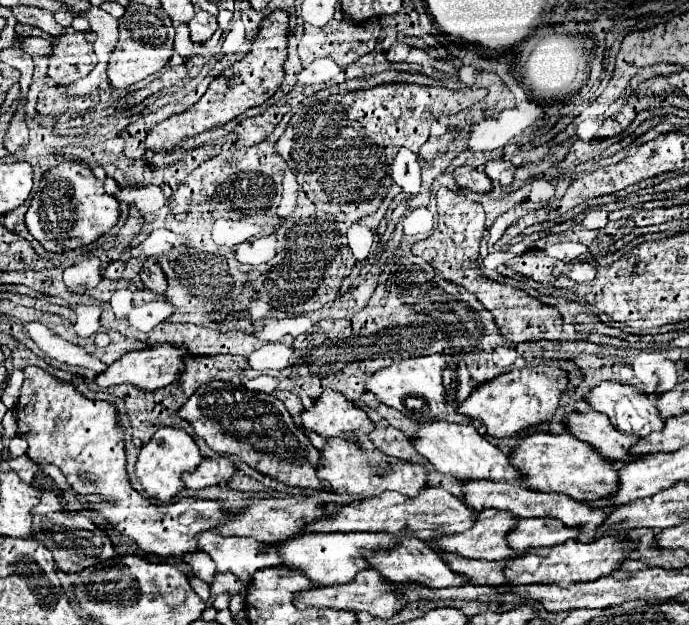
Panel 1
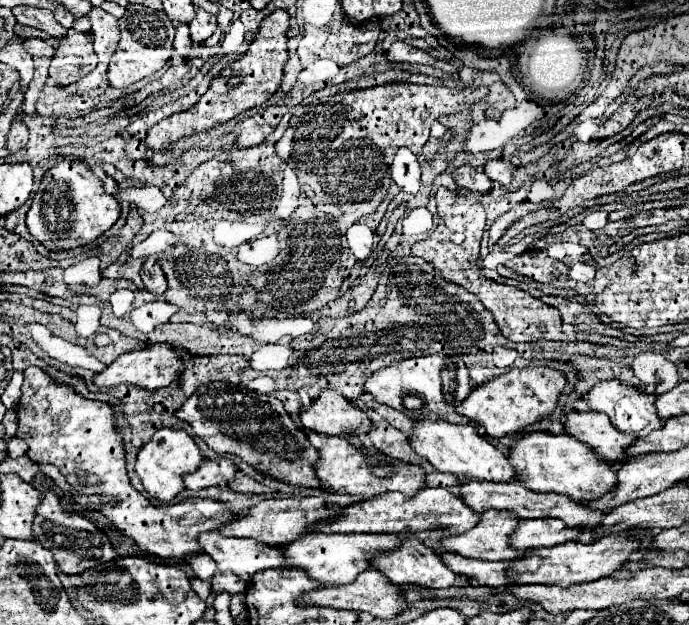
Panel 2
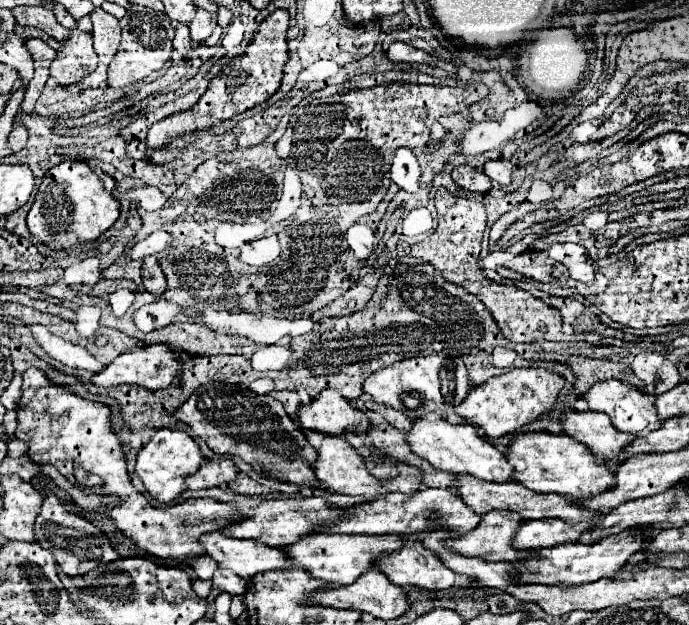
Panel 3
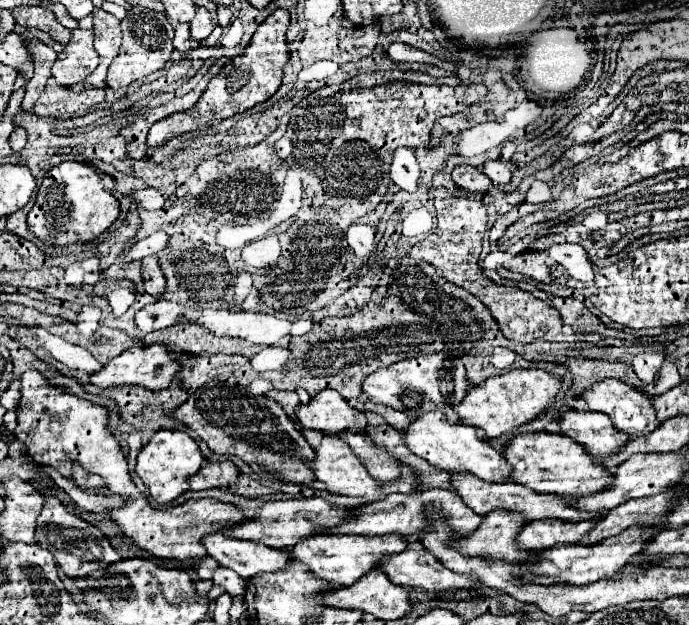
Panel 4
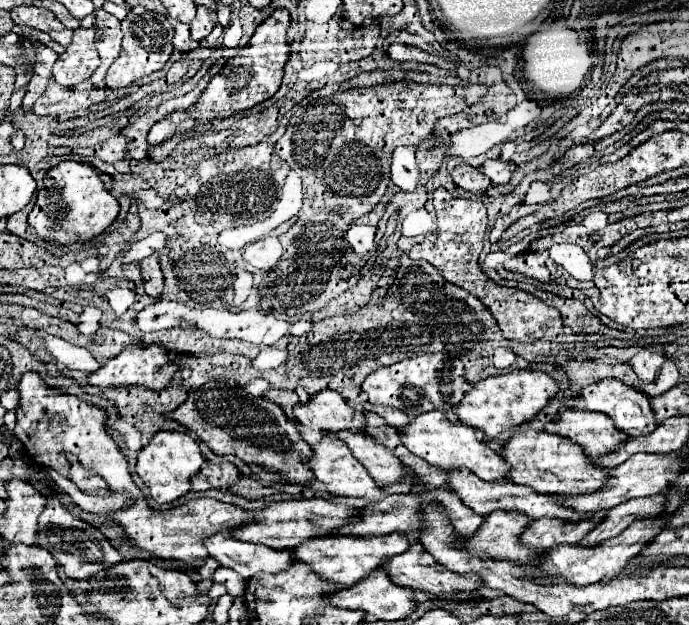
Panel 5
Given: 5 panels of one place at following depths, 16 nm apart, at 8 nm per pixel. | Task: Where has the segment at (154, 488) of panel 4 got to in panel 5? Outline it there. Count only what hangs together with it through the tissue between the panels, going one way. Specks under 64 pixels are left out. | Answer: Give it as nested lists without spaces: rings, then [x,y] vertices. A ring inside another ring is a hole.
[[[158,432],[148,446],[144,446],[138,454],[136,472],[142,478],[142,482],[148,486],[152,498],[158,504],[172,504],[180,496],[188,494],[190,478],[196,476],[202,470],[204,456],[198,448],[198,442],[186,434],[186,432]]]

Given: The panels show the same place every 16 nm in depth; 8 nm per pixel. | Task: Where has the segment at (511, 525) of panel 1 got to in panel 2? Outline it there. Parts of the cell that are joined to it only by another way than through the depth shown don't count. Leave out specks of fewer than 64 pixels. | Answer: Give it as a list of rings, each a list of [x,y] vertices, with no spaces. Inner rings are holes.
[[[488,510],[480,514],[480,522],[472,530],[444,538],[442,546],[466,558],[512,560],[512,546],[508,544],[508,536],[516,532],[518,522],[520,518],[514,516],[514,512]]]

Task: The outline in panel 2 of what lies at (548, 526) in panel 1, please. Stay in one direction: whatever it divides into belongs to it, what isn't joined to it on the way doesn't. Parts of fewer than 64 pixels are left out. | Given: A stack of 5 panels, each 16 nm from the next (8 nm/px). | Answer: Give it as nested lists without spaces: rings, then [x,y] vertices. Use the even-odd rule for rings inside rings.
[[[538,518],[538,520],[520,520],[518,530],[512,534],[512,548],[524,552],[528,548],[550,548],[556,544],[564,544],[568,540],[578,540],[580,528],[568,528],[564,522],[554,518]]]

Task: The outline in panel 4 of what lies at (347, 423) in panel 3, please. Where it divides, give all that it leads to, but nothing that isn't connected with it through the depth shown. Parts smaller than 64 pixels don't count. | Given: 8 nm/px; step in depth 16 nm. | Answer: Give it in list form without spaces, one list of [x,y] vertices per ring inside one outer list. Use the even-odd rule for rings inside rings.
[[[336,390],[318,392],[308,404],[300,404],[294,410],[298,422],[308,428],[316,428],[328,434],[336,432],[364,432],[366,416],[354,410]]]

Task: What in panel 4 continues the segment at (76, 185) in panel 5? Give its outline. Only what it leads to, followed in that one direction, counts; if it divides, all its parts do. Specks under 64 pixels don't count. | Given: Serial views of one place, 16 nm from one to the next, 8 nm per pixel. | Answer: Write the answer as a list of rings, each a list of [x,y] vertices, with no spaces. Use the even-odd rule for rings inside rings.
[[[60,162],[46,172],[36,194],[36,204],[28,214],[30,230],[54,246],[90,242],[100,236],[120,214],[118,200],[104,190],[100,176],[84,162]]]

